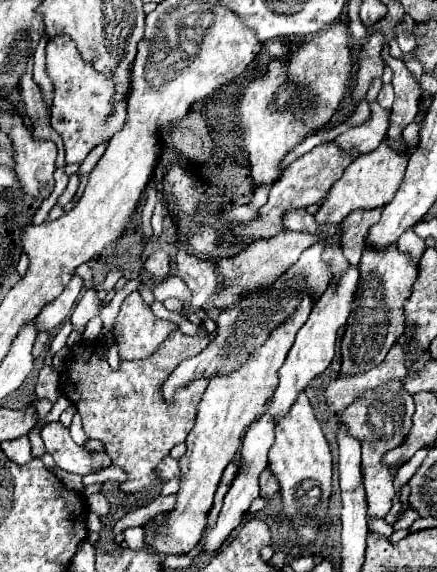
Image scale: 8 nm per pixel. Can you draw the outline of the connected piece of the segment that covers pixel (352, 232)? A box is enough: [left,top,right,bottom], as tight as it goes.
[343,208,383,264]

